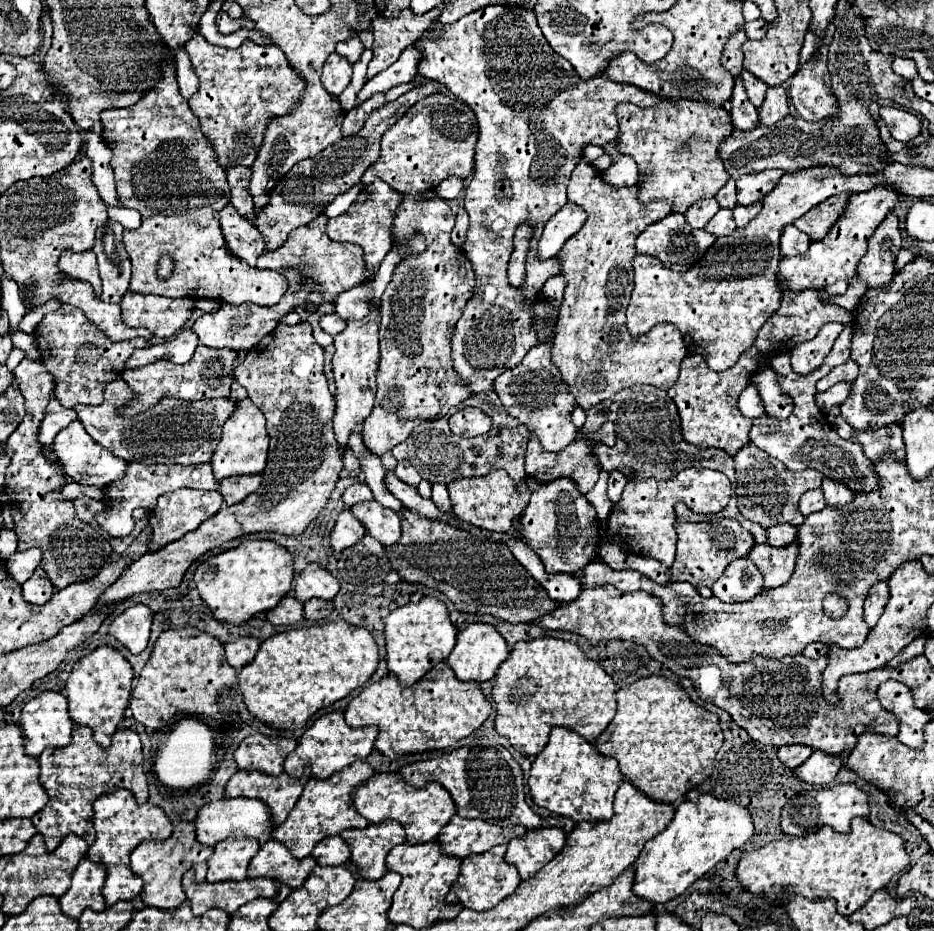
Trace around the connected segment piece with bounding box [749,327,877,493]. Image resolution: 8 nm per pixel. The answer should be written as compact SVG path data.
M851 327L843 329L841 335L837 337L829 359L825 359L825 365L819 371L809 373L807 377L797 377L789 365L789 355L777 355L771 361L771 369L777 373L777 383L781 387L781 393L789 395L793 399L793 413L787 419L773 419L773 417L757 417L753 421L753 427L749 431L749 439L753 445L769 453L771 457L779 459L787 469L791 471L803 471L803 469L817 469L829 479L845 483L853 493L859 493L861 489L869 491L877 487L877 477L873 477L873 463L865 457L863 447L853 441L845 441L833 433L833 427L827 423L826 416L823 415L815 403L815 383L825 377L835 365L841 365L849 359L849 347L851 347Z

